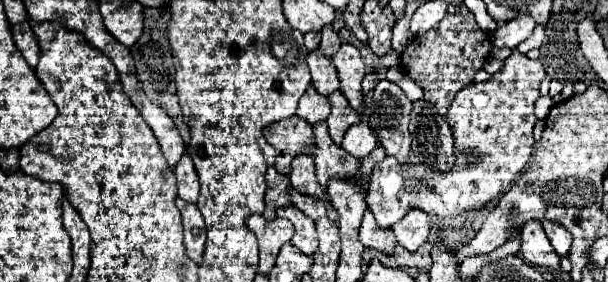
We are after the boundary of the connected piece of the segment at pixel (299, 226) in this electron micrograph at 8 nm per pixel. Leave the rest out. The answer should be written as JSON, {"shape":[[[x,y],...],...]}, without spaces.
{"shape":[[[295,206],[279,208],[277,216],[279,218],[287,218],[295,226],[295,236],[291,238],[291,244],[297,246],[303,254],[313,256],[317,246],[319,246],[317,232],[315,232],[315,222],[309,216],[305,216],[301,210],[297,210]]]}

